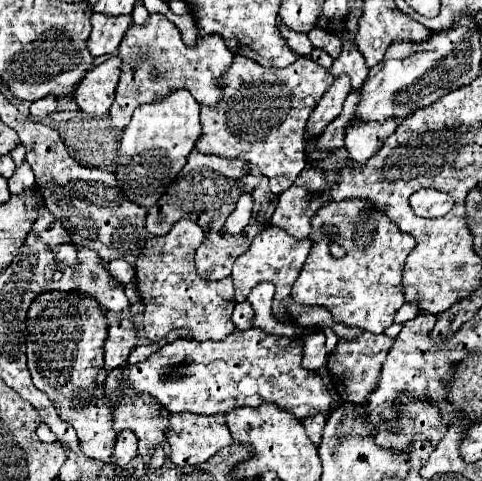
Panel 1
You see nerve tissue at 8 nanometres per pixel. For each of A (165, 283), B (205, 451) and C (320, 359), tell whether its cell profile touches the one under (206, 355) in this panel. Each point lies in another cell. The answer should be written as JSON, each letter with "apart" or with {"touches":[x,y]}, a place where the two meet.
{"A":{"touches":[213,339]},"B":{"touches":[196,413]},"C":{"touches":[301,357]}}

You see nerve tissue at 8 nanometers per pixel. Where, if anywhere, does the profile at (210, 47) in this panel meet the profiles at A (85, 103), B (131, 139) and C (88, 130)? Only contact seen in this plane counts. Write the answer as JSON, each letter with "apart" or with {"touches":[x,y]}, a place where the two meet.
{"A":{"touches":[117,83]},"B":{"touches":[162,99]},"C":{"touches":[114,123]}}

